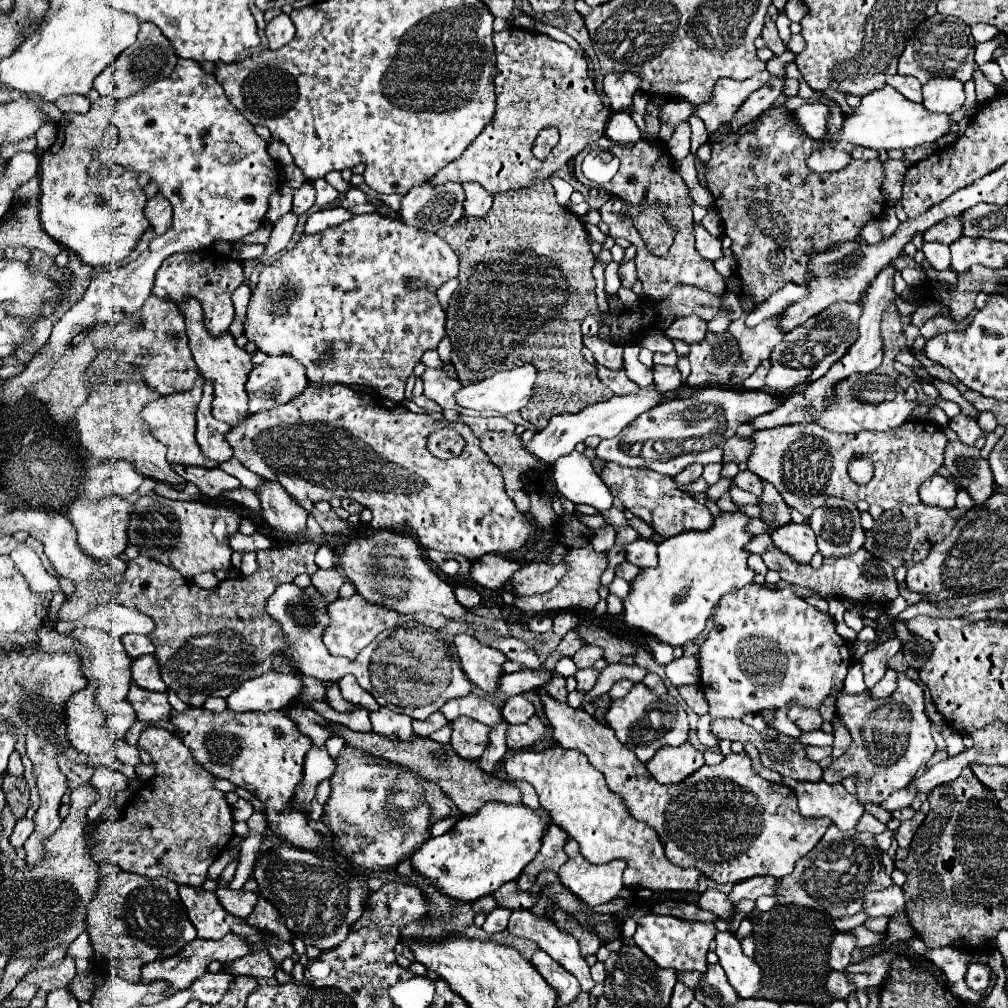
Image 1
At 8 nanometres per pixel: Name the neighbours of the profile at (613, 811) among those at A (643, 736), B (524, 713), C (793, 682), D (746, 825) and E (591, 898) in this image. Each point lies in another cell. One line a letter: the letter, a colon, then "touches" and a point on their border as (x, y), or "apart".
A: apart
B: apart
C: apart
D: touches (627, 808)
E: touches (591, 861)

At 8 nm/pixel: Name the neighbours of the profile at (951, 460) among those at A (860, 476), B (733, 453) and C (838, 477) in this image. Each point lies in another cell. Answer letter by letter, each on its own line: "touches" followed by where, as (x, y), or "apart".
A: apart
B: apart
C: touches (943, 453)

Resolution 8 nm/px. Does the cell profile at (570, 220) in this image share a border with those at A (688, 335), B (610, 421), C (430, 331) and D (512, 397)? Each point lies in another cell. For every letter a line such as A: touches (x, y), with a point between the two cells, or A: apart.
A: touches (696, 315)
B: touches (574, 412)
C: touches (453, 250)
D: touches (510, 368)

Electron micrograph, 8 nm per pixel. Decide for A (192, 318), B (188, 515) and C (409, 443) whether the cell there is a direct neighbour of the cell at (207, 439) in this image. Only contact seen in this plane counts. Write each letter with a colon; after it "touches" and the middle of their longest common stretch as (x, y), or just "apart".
A: touches (211, 405)
B: apart
C: touches (228, 442)

